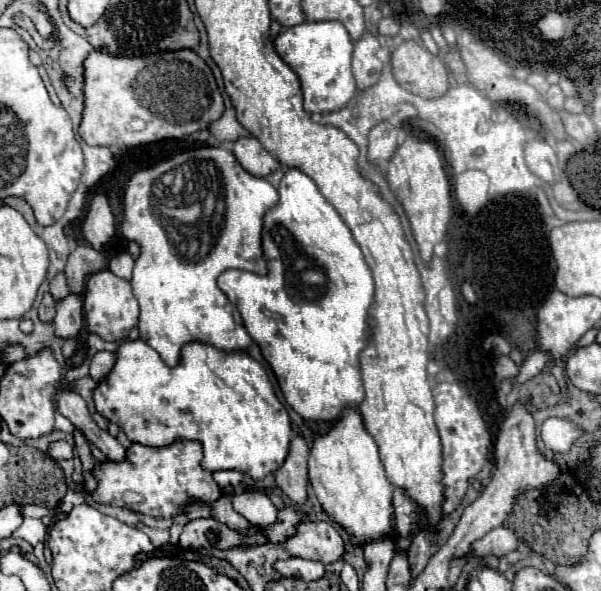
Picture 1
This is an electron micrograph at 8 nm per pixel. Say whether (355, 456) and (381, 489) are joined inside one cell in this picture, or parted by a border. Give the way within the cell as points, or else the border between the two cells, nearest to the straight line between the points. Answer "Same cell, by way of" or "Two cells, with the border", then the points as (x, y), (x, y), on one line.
Same cell, by way of (370, 473)

